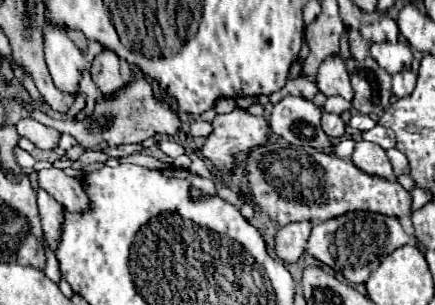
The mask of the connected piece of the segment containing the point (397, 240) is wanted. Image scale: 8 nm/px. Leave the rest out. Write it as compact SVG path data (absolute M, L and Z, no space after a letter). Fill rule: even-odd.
M346 212L344 216L314 224L306 250L320 262L340 272L350 284L362 284L368 280L370 268L378 268L380 258L386 258L396 248L412 242L414 236L410 236L402 228L400 218L382 216L374 212Z

